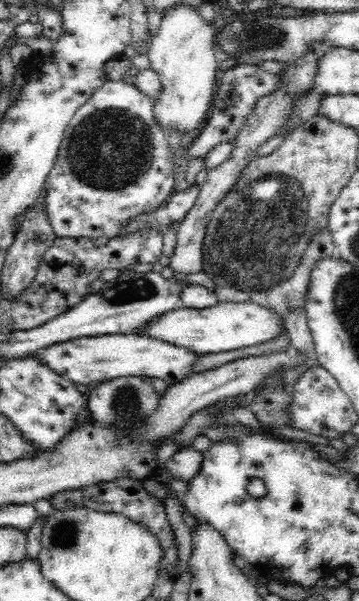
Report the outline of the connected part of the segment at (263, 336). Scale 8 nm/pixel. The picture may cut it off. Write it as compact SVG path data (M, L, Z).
M249 301L218 302L216 306L209 306L207 309L177 307L139 325L134 333L140 331L150 338L188 349L190 352L212 354L265 344L279 336L281 331L285 331L285 327L273 310Z

